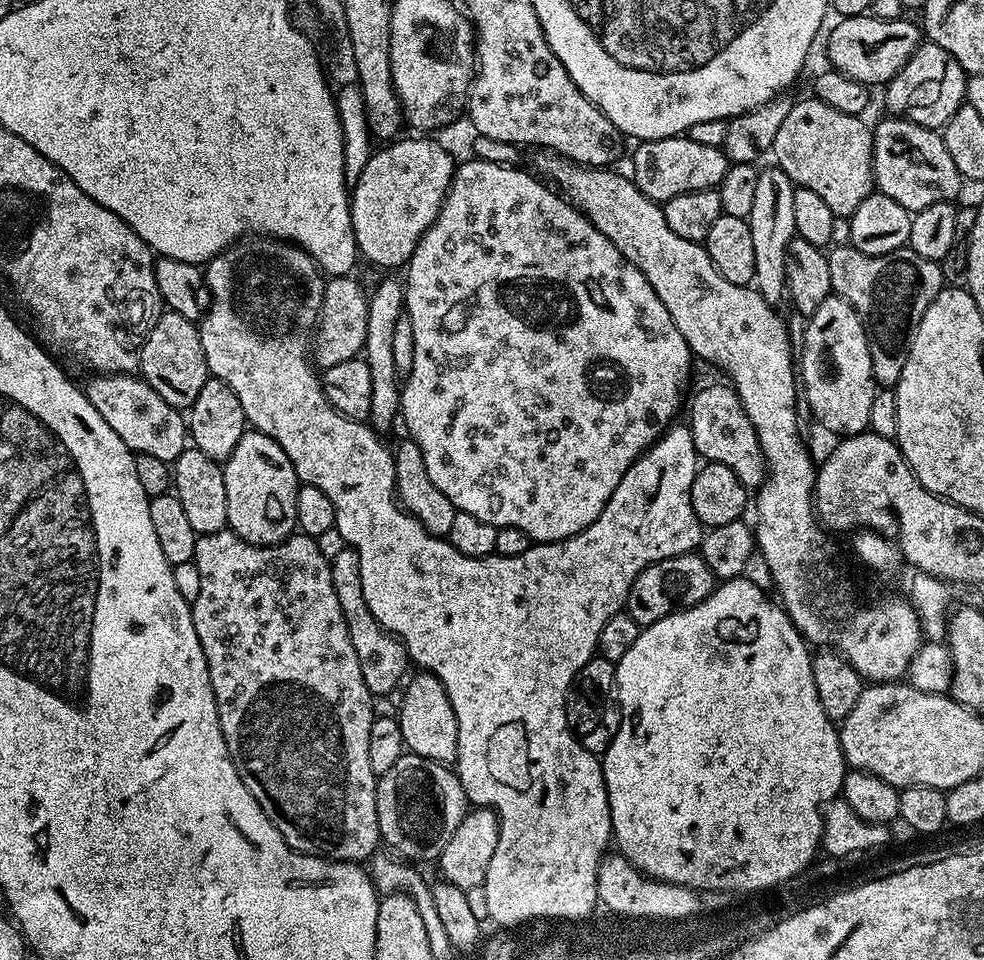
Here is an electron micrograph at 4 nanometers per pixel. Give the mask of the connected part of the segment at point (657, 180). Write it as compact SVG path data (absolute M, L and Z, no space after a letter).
M680 134L668 136L665 140L648 140L638 145L632 156L630 176L643 196L663 202L678 194L715 189L729 167L730 161L724 157L720 148L702 146L702 142L694 142L687 135Z

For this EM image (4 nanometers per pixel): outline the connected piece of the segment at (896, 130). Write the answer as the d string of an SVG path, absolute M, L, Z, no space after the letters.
M887 119L874 128L872 137L872 178L879 192L882 195L889 195L912 214L926 206L934 206L934 202L955 201L957 199L955 196L960 192L962 178L958 174L958 166L954 166L950 154L946 154L943 135L931 128L918 126L912 120Z

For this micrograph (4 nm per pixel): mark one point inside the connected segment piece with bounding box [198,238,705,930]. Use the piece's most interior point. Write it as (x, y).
(506, 635)

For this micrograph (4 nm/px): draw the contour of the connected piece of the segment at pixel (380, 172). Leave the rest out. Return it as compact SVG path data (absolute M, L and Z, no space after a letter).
M399 139L391 146L373 151L372 157L366 162L358 182L351 189L350 203L352 206L352 235L355 247L372 264L380 268L400 268L407 265L408 259L419 246L425 230L436 221L440 213L440 205L452 185L454 163L452 156L440 144L432 140Z

